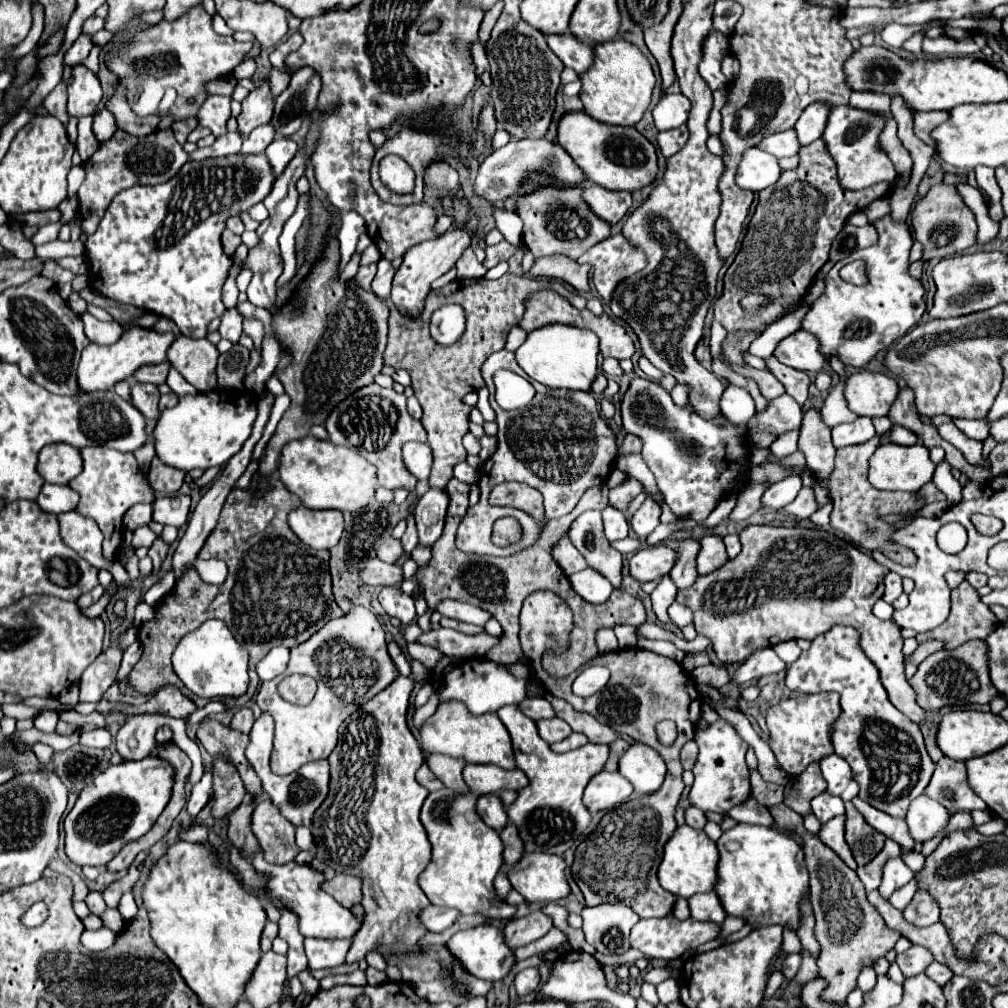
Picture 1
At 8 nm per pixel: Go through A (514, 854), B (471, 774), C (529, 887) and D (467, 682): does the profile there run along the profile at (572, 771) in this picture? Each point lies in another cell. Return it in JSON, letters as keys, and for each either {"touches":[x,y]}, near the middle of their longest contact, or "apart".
{"A":{"touches":[518,835]},"B":{"touches":[525,776]},"C":{"touches":[543,852]},"D":{"touches":[506,705]}}

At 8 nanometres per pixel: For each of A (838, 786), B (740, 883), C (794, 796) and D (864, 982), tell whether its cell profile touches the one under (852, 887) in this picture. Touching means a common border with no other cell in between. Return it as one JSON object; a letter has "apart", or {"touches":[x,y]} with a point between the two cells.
{"A":"apart","B":{"touches":[806,869]},"C":{"touches":[791,809]},"D":{"touches":[858,973]}}

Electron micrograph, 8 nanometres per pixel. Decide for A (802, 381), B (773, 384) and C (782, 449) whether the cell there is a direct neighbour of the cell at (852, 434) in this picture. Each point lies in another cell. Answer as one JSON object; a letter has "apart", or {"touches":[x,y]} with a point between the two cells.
{"A":"apart","B":"apart","C":"apart"}

